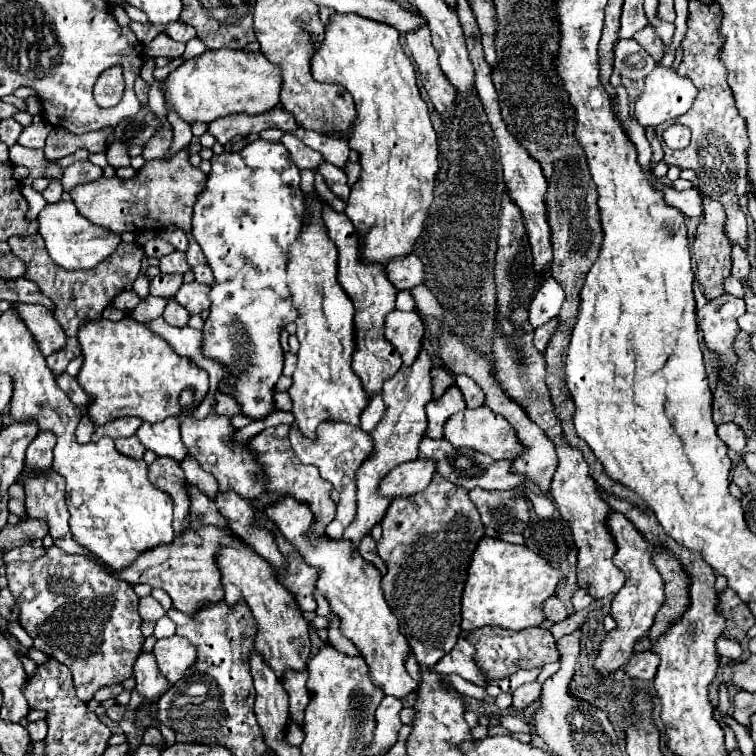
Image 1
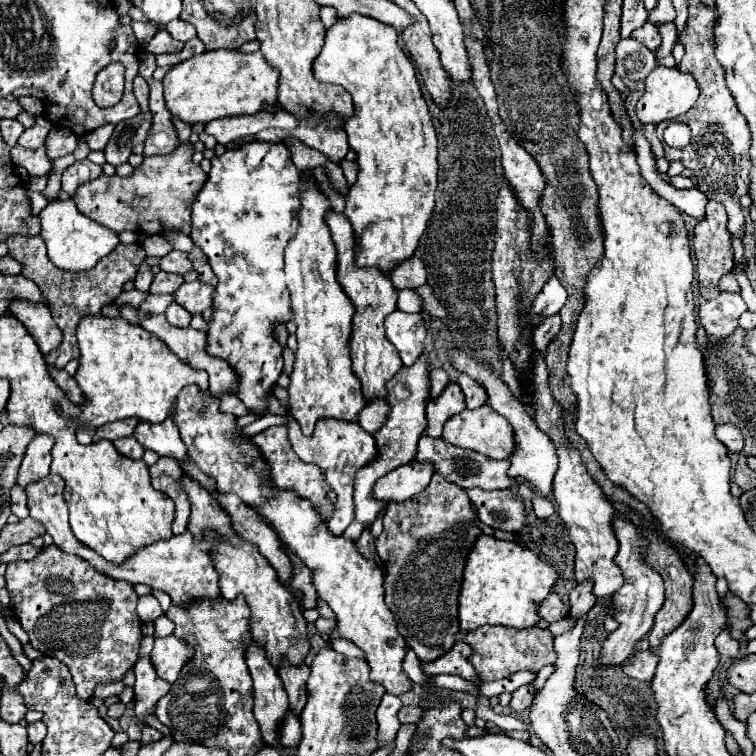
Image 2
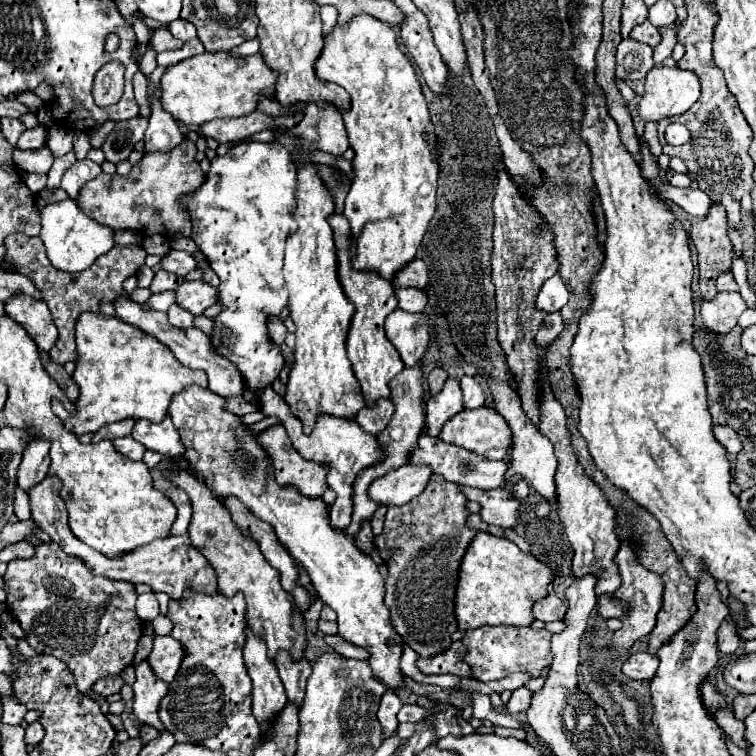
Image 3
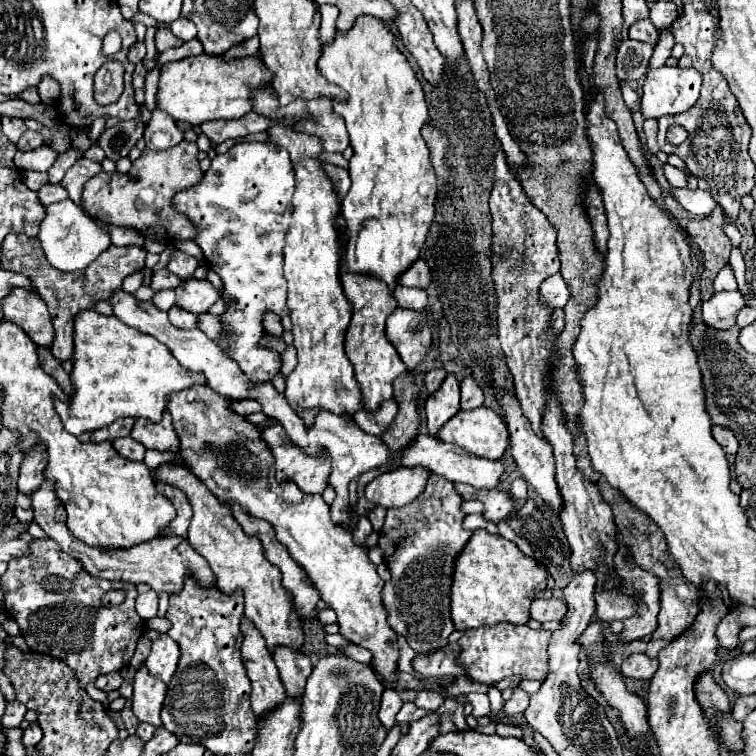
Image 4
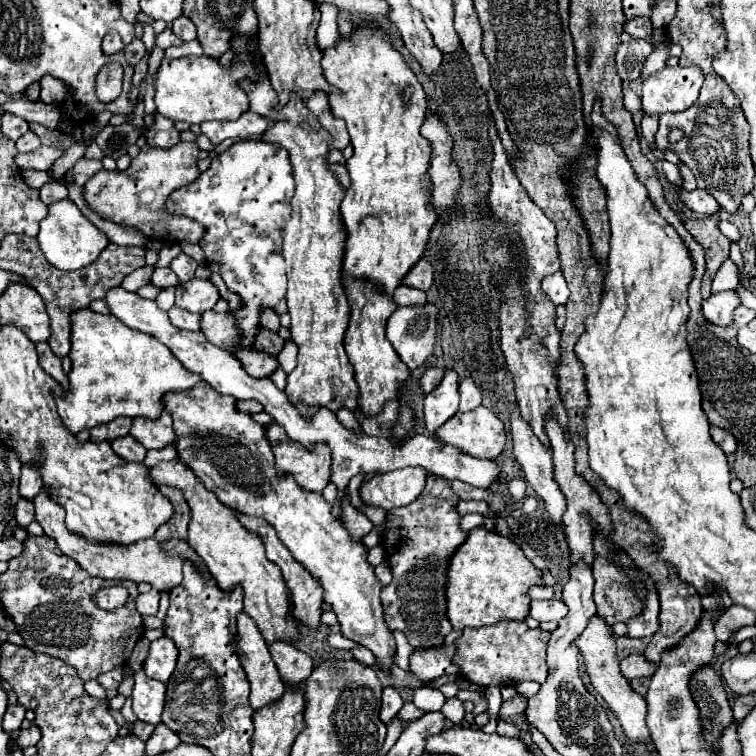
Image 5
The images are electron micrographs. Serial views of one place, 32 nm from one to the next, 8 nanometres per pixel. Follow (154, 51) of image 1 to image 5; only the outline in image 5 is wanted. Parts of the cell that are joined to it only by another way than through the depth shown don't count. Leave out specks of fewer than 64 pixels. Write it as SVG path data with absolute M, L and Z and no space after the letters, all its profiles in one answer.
M166 28L162 34L158 34L158 38L156 38L156 44L160 46L160 48L170 48L170 46L174 46L174 44L182 44L182 40L170 30L170 28Z

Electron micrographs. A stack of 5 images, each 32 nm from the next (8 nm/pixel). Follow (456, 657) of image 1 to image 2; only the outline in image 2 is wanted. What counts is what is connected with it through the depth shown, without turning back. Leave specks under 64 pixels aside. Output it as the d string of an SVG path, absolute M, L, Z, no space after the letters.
M458 640L444 656L432 660L432 664L420 664L420 668L422 668L422 672L426 672L430 676L434 676L434 674L458 674L464 680L480 682L472 664L468 662L470 652L472 652L470 646L464 644L462 640Z

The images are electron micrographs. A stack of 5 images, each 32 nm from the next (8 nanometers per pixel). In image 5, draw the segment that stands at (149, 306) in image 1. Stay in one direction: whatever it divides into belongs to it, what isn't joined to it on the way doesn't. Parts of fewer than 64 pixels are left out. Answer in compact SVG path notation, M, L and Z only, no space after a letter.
M174 286L160 290L160 294L156 296L156 304L160 304L162 310L170 310L174 306L174 292L176 292Z

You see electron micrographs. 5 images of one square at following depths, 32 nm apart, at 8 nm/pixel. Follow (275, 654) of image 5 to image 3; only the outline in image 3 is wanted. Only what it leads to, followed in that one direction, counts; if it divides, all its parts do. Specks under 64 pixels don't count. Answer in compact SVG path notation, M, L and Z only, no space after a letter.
M280 650L274 658L276 662L276 668L280 672L280 678L284 682L284 688L286 688L286 694L288 694L288 700L296 702L298 706L302 704L304 700L304 688L306 688L306 680L310 676L310 662L306 658L300 658L300 660L294 660L290 652L284 652Z

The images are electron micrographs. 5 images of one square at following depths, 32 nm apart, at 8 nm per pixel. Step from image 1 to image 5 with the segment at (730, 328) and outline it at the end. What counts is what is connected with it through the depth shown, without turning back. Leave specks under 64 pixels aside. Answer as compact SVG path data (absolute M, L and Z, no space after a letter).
M720 292L712 294L702 302L704 318L716 326L728 326L732 324L732 310L740 304L738 296L734 292Z

